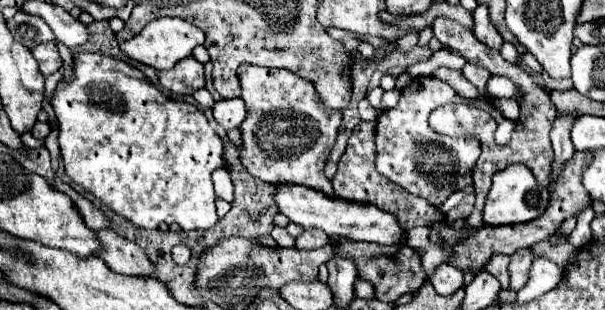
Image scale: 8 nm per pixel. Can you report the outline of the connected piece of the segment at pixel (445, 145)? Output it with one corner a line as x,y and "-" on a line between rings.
416,77
410,81
406,89
402,89
400,101
392,109
384,109
378,113
376,119
376,169
380,175
388,177
390,181
402,185
406,191
420,195
434,205
440,205
446,197
448,191
452,189
464,189
466,185
472,185
472,169
474,161
480,157
480,145
478,139
454,139
454,137
444,137
438,135
430,125
428,125
428,115
442,105
448,103
466,103
480,107
498,121
496,129
496,143
506,145
510,141
510,133
516,127
514,121
504,117
488,99
462,99
450,85
444,81
438,81
436,77

